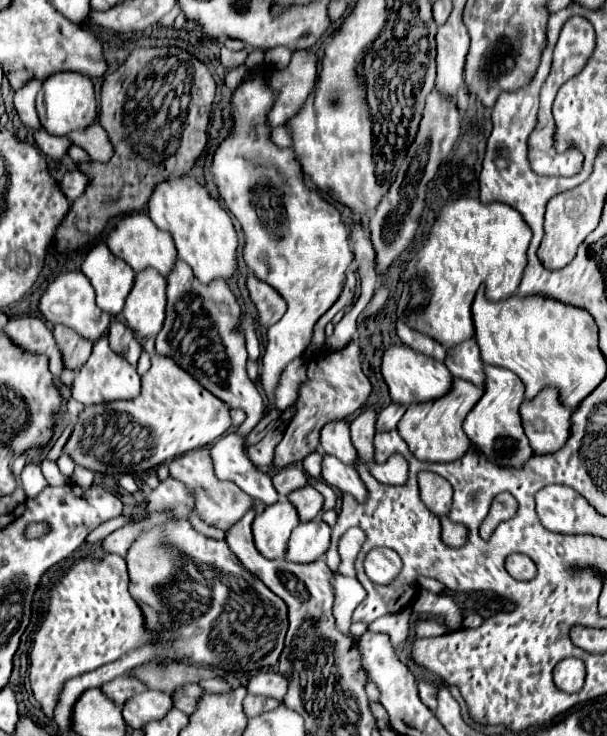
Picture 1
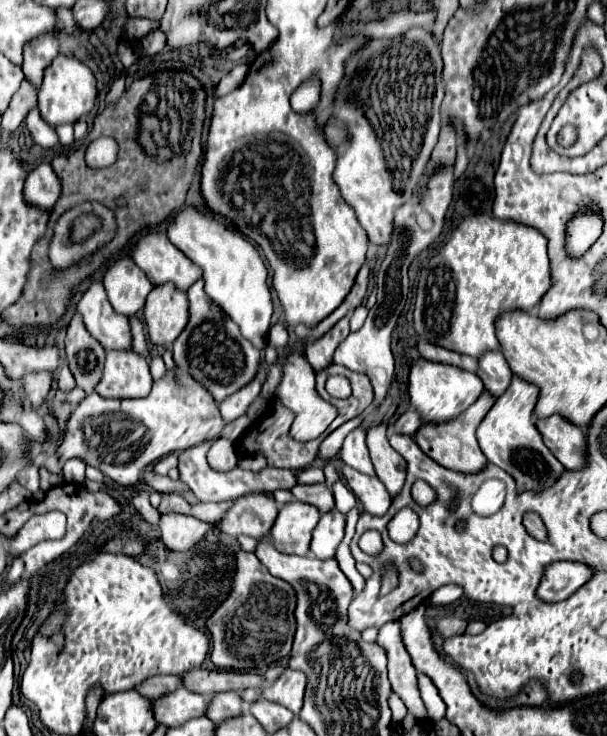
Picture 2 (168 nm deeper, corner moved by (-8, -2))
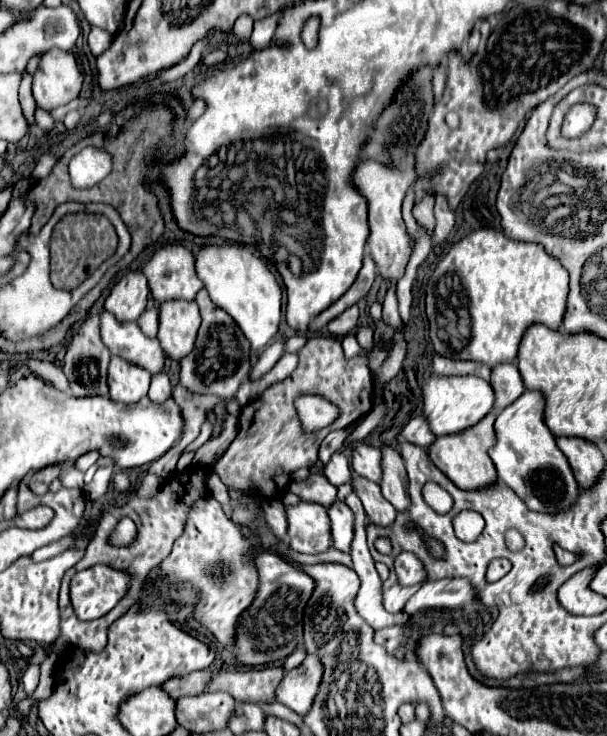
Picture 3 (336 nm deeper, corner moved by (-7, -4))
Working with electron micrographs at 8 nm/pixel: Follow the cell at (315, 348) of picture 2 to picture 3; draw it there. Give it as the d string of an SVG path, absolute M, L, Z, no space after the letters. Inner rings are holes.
M354 305L354 307L350 307L350 311L344 311L336 319L332 319L326 329L334 337L342 337L342 335L348 335L350 331L356 329L356 321L358 321L358 307Z

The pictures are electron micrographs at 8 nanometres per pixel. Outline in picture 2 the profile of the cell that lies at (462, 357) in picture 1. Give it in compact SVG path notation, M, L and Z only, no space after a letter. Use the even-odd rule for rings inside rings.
M501 351L485 353L483 357L479 357L477 375L485 381L483 385L493 397L501 397L507 391L507 387L511 385L511 379L513 379L513 371L509 369L507 359Z

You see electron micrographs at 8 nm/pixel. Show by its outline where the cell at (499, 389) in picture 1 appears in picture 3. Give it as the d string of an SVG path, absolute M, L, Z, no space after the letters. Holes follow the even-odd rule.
M524 391L510 407L506 407L494 423L496 443L488 451L490 459L496 465L498 479L506 483L514 493L532 509L544 513L556 513L568 509L576 495L578 483L574 481L572 469L558 449L554 435L546 427L542 419L544 409L544 395L540 391Z

